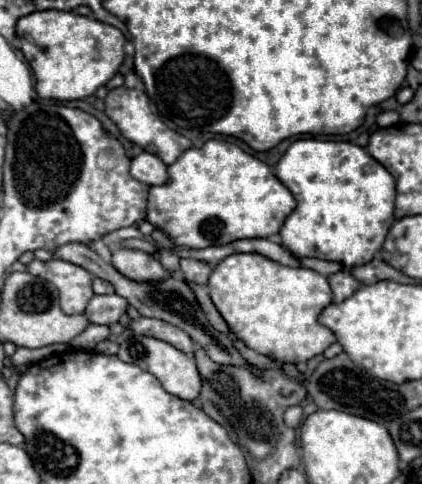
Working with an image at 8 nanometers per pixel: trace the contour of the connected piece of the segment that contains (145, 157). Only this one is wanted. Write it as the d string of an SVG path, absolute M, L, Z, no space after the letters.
M142 152L132 160L130 176L148 186L158 186L168 180L166 164L156 154L150 154L150 152Z

